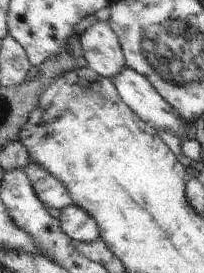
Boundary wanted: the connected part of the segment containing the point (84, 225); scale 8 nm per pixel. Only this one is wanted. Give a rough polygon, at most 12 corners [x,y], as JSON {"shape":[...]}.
{"shape":[[72,204],[59,216],[64,232],[78,242],[101,238],[91,213]]}

